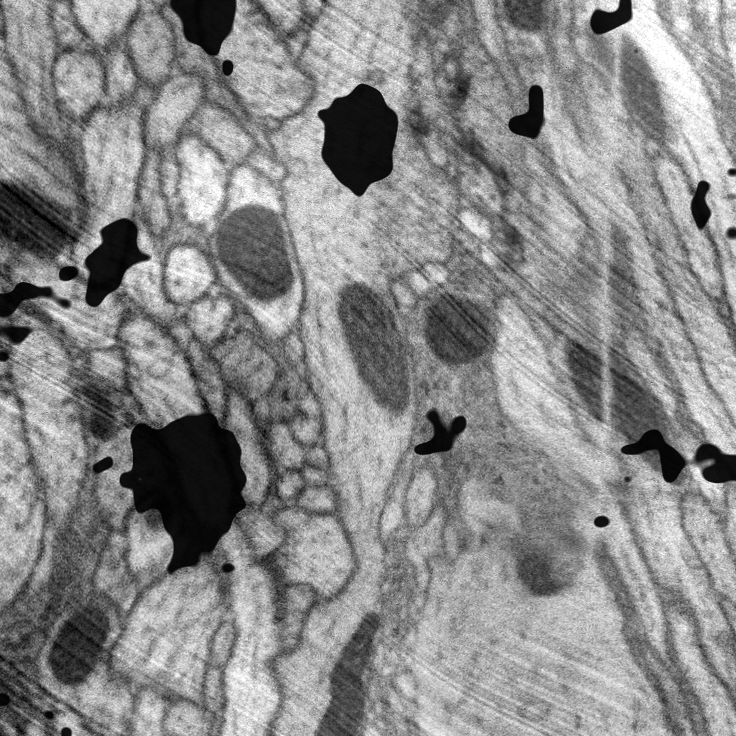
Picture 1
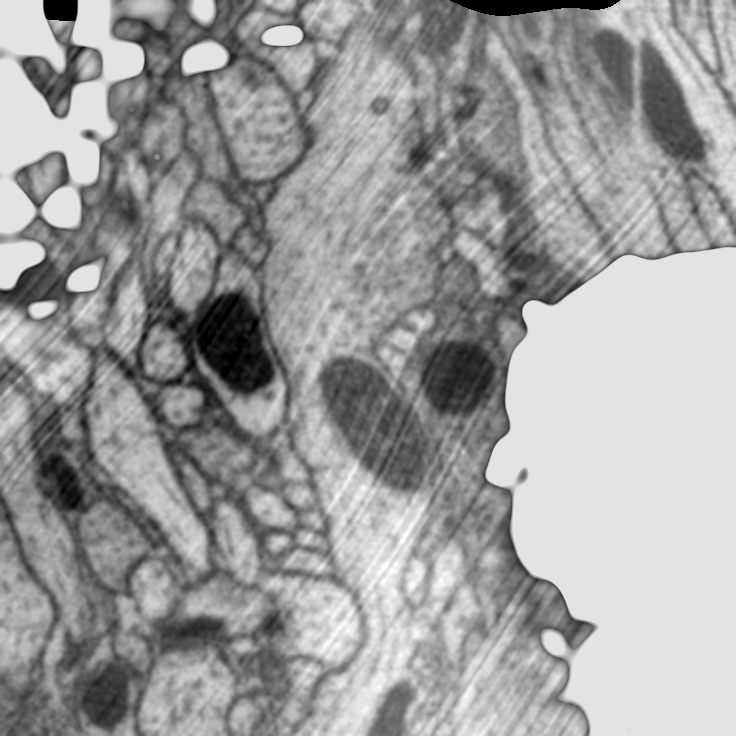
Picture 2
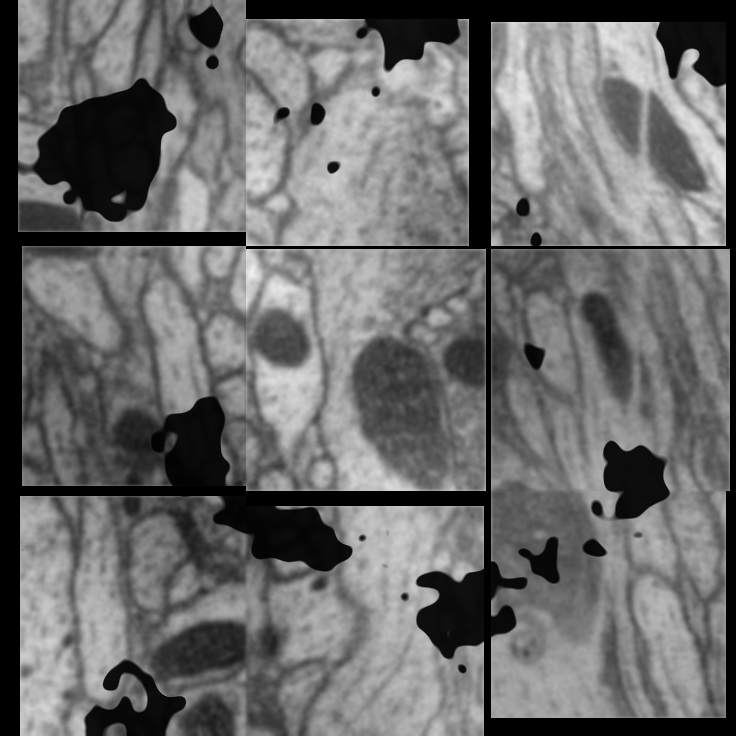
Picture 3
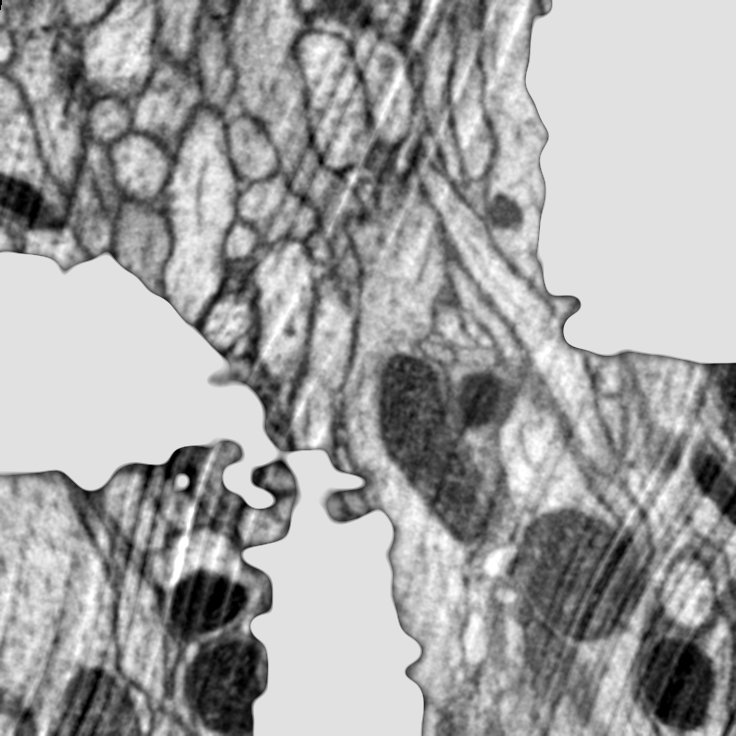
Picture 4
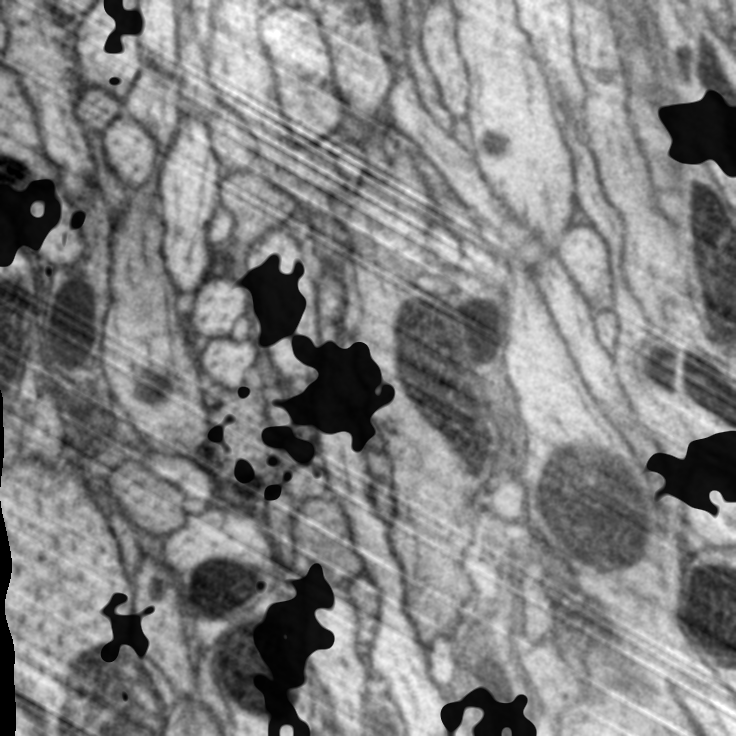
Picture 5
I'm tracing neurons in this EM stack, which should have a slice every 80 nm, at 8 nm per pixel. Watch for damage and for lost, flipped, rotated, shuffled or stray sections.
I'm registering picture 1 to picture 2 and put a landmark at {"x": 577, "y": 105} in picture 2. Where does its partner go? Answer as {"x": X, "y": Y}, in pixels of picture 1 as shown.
{"x": 562, "y": 89}

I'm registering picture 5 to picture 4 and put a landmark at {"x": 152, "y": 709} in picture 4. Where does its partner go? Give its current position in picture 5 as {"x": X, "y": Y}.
{"x": 171, "y": 681}

